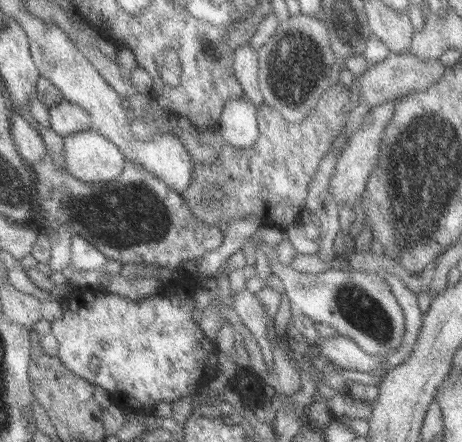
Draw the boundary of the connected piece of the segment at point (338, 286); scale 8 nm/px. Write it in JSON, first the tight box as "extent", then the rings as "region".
{"extent":[270,260,405,358],"region":[[[270,260],[272,274],[283,282],[284,293],[295,312],[315,323],[330,326],[336,335],[352,339],[363,352],[387,358],[401,347],[405,336],[404,315],[390,286],[382,275],[356,270],[327,269],[317,274],[306,274]]]}

